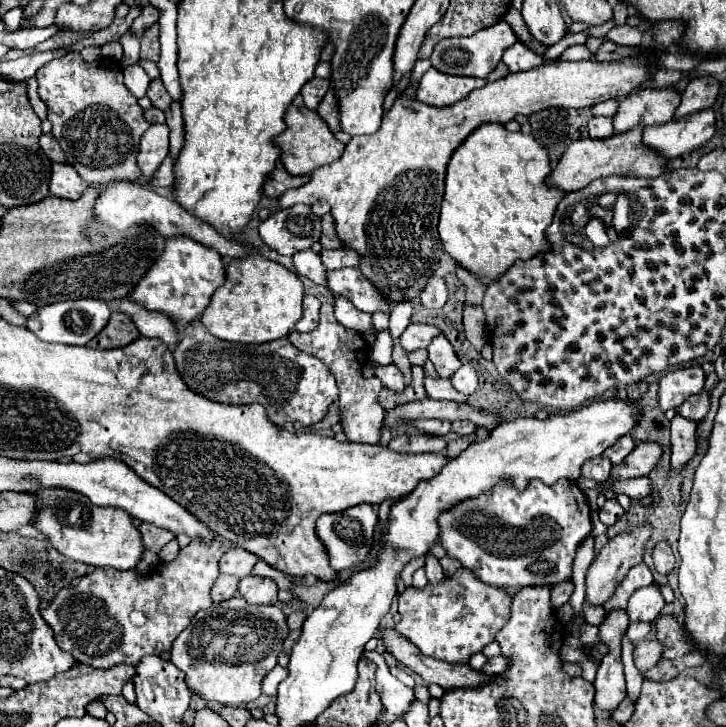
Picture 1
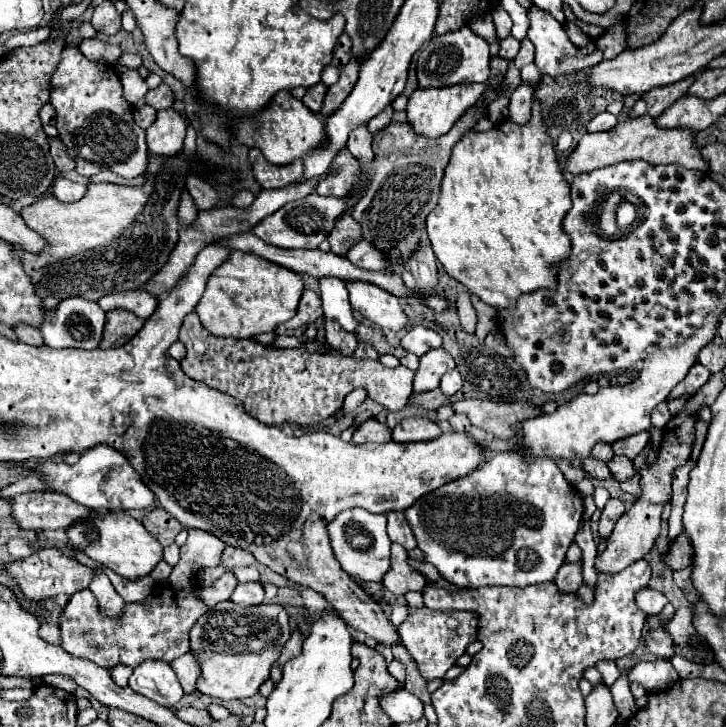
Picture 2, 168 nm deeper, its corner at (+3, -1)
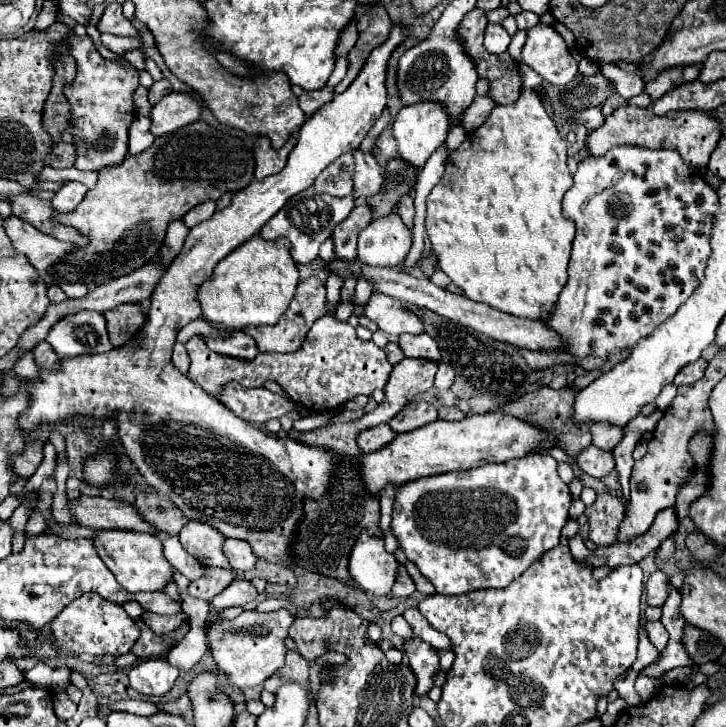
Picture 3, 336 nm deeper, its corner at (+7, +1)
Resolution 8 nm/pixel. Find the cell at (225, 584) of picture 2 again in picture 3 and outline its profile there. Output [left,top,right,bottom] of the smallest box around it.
[189,568,235,600]

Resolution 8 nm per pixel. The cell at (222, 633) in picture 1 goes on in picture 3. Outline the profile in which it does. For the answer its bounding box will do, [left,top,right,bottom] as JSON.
[207,608,295,688]

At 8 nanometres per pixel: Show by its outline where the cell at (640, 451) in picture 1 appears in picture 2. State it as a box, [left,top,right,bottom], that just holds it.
[607,456,637,480]

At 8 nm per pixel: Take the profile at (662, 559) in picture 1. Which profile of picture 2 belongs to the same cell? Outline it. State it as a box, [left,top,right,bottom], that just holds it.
[661,534,693,570]

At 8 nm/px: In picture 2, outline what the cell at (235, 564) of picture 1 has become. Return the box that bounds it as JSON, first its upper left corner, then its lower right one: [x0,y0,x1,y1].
[221,546,255,570]

